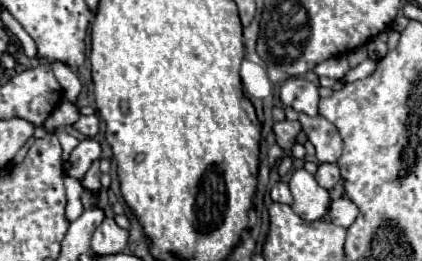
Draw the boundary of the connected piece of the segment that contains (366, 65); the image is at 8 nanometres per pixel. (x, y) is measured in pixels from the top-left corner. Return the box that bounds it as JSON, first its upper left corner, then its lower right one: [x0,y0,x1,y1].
[341,59,375,81]

